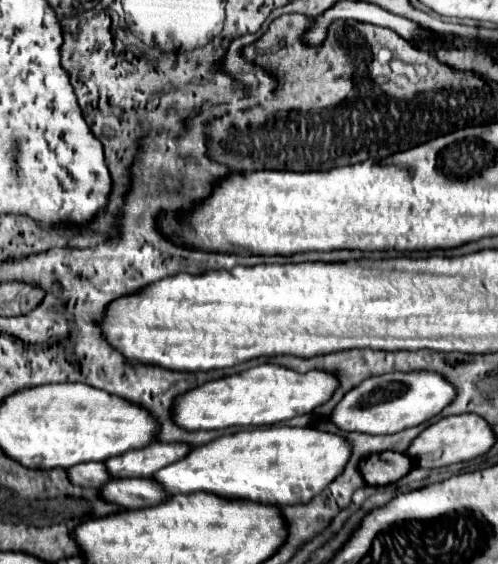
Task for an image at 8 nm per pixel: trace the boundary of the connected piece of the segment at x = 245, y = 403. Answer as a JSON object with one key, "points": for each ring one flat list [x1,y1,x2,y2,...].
{"points":[[261,364,241,374,225,376,219,380,205,382,195,386,181,396,175,396,171,418,173,422,187,430,223,430,231,426,249,428,249,426,271,426,277,422,285,422,299,414,309,414,313,408,325,404,337,388,337,378,329,372,311,370,307,374,299,374,295,370]]}

